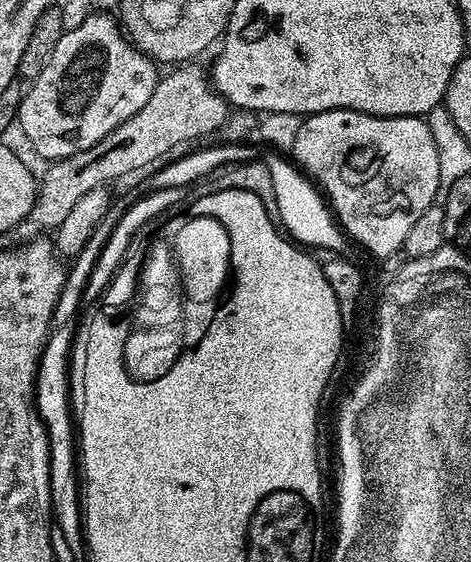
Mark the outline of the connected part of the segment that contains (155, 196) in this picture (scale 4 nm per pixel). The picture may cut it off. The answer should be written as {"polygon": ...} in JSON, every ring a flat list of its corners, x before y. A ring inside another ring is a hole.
{"polygon":[[258,157,246,161,236,161,234,164,217,165,216,169,209,170,208,173,192,183,188,187,188,191,185,187,149,190,146,192,146,195,140,197,124,213,123,217,120,218,119,224,112,229,112,235,109,237,108,243,104,245,103,252,100,253,98,260,95,262,95,267,92,269,86,288,83,289,81,306,83,308,90,306,90,308,93,308,101,300,103,293,106,292,110,283,114,280,114,275,120,270,122,262,126,258,126,251,130,248,130,243,134,239,134,234,140,228,153,223,155,219,163,218,171,209,177,208,174,207,177,203,183,202,182,204,185,204,187,202,186,194,188,193,190,193,189,198,195,200,208,197,212,193,224,193,227,189,240,189,248,193,256,193,256,197,260,197,260,205,264,205,268,217,275,221,280,219,281,215,276,201,275,184,272,181,272,175,269,173,269,165]]}

